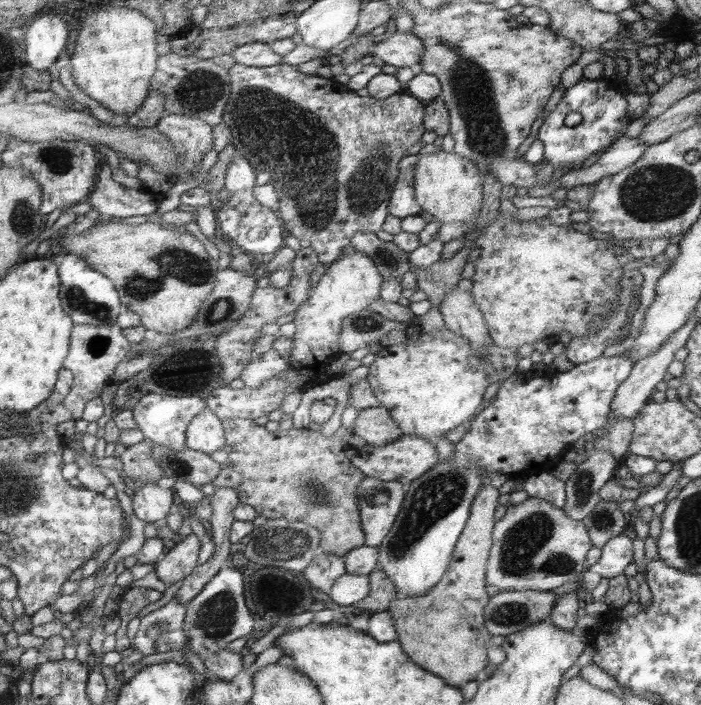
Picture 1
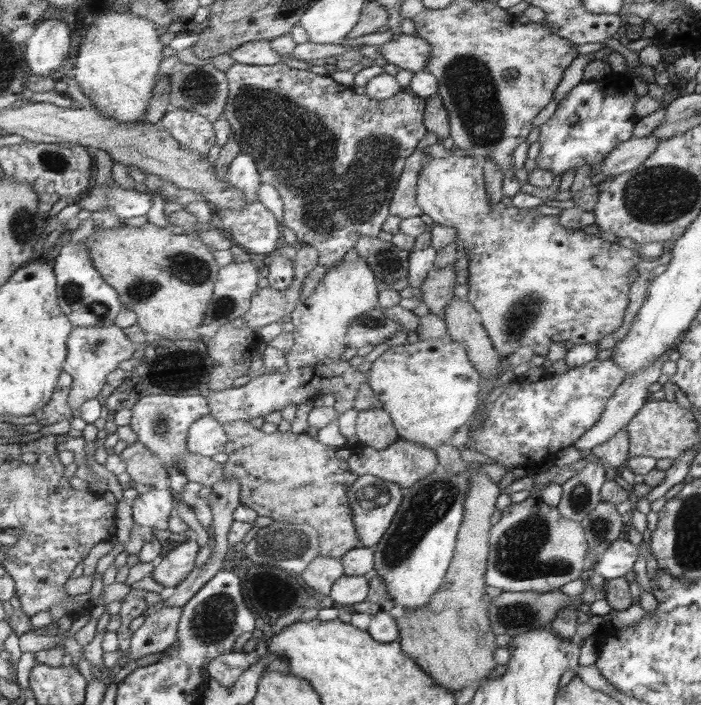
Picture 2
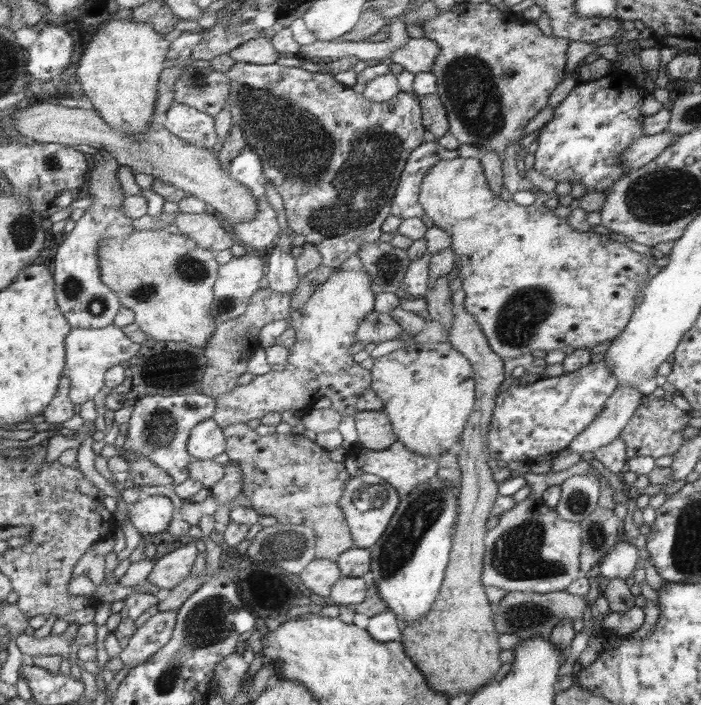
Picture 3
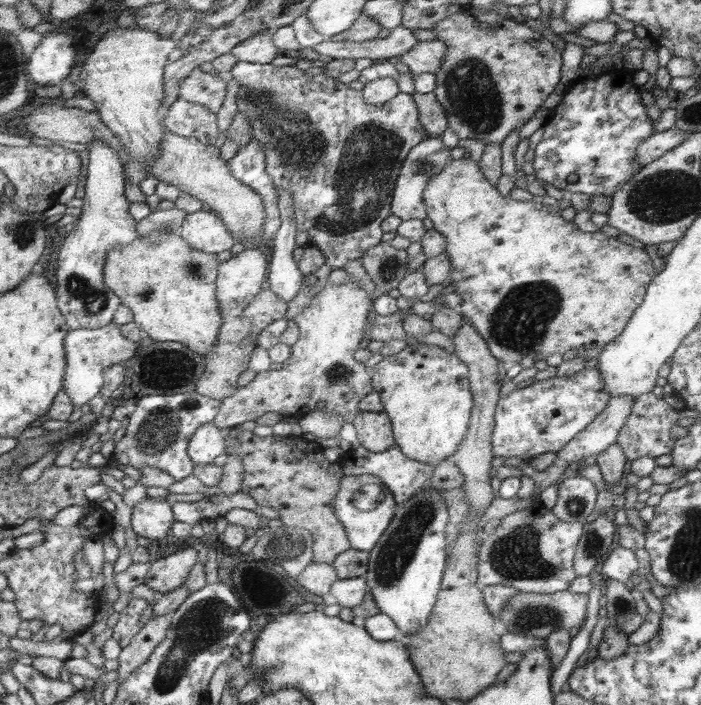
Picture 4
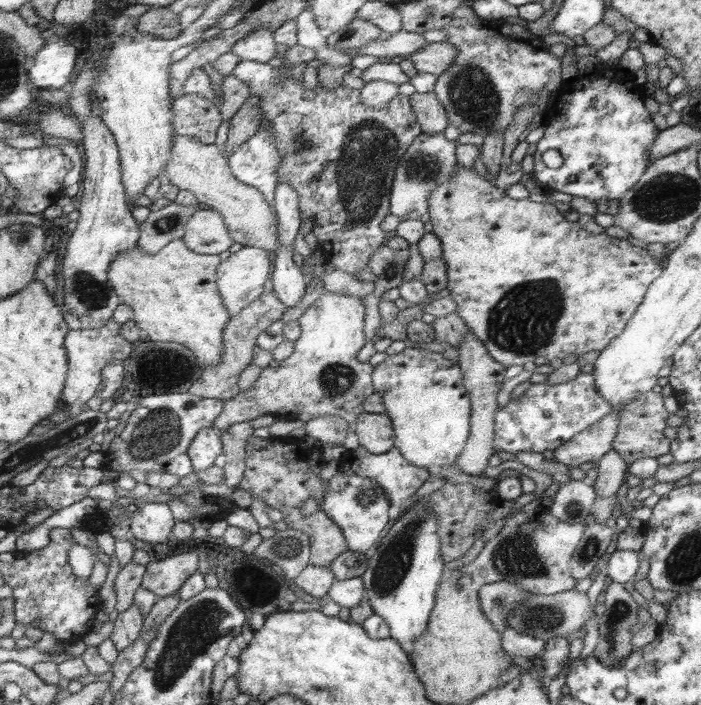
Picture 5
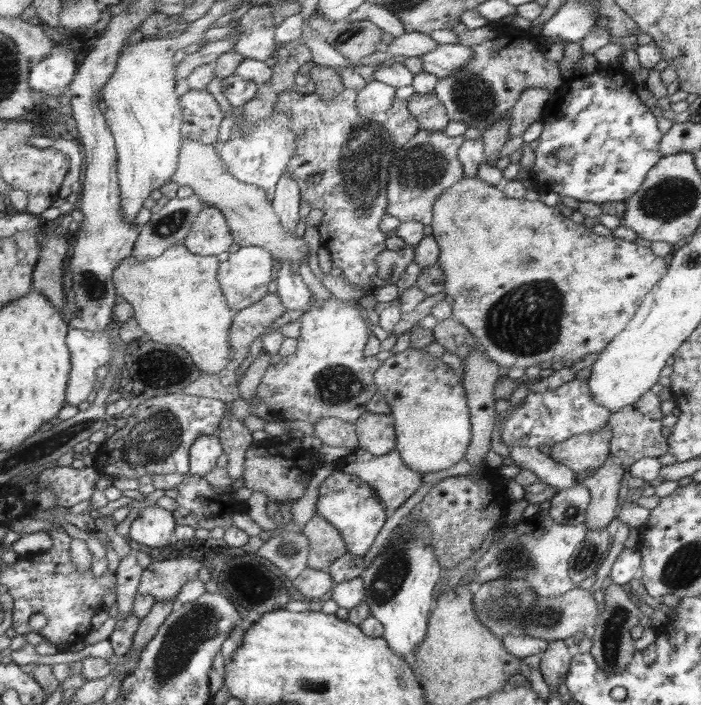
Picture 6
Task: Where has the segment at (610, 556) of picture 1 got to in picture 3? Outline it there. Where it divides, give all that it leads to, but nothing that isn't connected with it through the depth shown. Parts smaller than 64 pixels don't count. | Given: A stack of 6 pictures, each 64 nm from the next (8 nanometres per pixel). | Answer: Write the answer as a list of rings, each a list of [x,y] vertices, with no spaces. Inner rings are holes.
[[[628,541],[618,542],[612,551],[606,553],[600,560],[600,574],[610,579],[628,578],[640,560],[638,548]]]

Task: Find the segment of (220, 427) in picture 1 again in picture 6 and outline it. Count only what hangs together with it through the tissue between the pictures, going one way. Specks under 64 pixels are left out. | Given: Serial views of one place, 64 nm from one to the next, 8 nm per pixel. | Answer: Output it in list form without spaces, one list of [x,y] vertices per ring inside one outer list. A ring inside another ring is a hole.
[[[218,432],[201,436],[189,451],[190,471],[189,475],[203,476],[216,467],[218,456],[223,454],[223,446],[218,439]]]

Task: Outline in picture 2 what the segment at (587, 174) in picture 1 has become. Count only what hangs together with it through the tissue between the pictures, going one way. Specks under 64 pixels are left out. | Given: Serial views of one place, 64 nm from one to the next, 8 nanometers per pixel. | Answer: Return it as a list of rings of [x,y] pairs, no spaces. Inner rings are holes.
[[[656,136],[632,138],[618,144],[614,151],[605,157],[601,164],[595,167],[595,172],[604,177],[614,177],[641,167],[662,139]]]

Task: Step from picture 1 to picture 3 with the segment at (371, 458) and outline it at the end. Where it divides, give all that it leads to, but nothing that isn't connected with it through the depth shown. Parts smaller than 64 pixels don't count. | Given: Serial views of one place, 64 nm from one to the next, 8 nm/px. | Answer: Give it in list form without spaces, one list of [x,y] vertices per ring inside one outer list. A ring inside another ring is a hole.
[[[397,441],[386,450],[368,449],[362,446],[353,446],[347,452],[346,459],[343,461],[346,468],[352,476],[358,475],[376,475],[382,477],[382,480],[388,481],[392,487],[396,488],[400,496],[406,495],[418,487],[418,484],[425,483],[432,479],[438,470],[438,462],[435,457],[424,457],[420,453],[410,451],[405,444]]]

